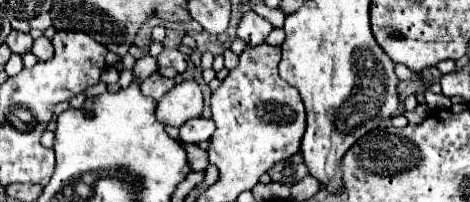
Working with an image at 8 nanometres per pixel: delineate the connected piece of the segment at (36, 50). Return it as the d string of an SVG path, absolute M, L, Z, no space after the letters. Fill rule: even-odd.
M39 37L39 39L33 41L31 53L33 53L39 61L47 61L47 59L53 57L53 45L51 45L51 41L49 41L47 37Z

